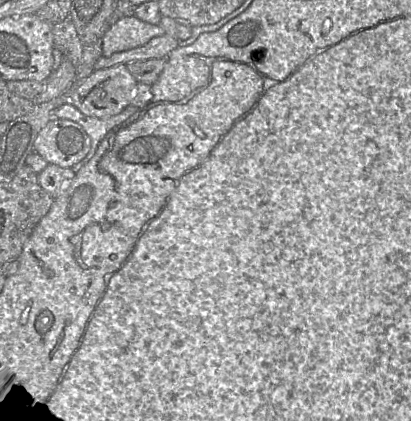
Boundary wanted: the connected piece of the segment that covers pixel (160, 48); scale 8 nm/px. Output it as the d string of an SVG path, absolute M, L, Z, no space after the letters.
M164 33L149 40L146 44L110 56L101 56L95 63L95 69L102 69L116 64L127 64L131 61L146 60L149 58L166 58L175 49L179 42L173 36Z

